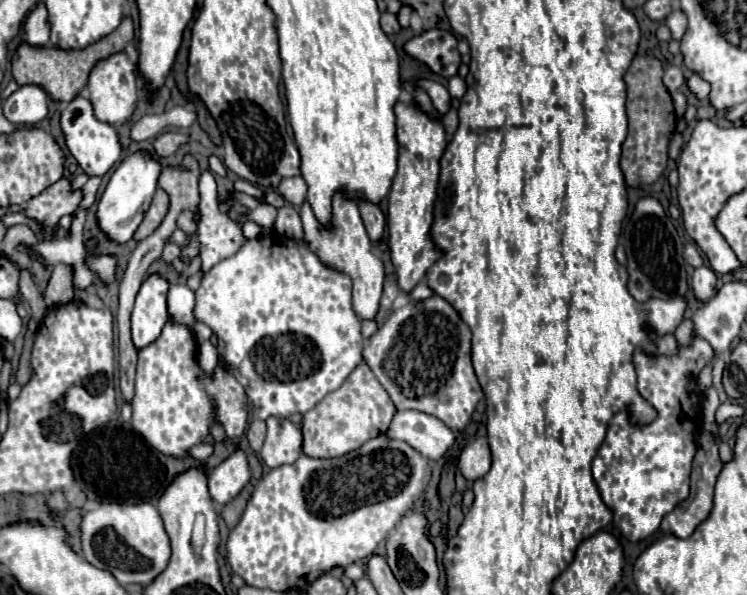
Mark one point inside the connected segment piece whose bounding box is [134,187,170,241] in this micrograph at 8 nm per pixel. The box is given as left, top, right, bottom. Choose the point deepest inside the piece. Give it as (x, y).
(159, 208)

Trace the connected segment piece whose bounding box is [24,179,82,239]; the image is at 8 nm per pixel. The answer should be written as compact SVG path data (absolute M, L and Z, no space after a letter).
M60 179L58 183L54 183L52 187L48 187L42 195L30 199L26 203L24 213L32 219L44 221L46 223L46 231L44 231L44 239L50 239L50 229L52 225L68 213L76 213L76 207L82 199L80 191L70 191L70 181L68 179Z

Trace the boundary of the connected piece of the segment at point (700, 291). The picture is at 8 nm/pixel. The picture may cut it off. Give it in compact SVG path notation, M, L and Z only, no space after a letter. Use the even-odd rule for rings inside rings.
M698 267L694 269L692 275L692 287L694 287L694 297L700 301L710 301L714 291L716 291L716 275L708 267Z

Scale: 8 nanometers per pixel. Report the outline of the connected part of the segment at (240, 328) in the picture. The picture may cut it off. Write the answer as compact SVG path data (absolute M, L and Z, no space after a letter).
M272 235L272 237L258 237L258 239L246 239L244 245L232 255L226 257L224 261L216 263L202 279L200 289L196 291L196 309L194 309L194 317L200 323L206 323L212 331L216 331L218 339L224 341L224 359L228 363L228 367L234 371L236 379L244 385L246 395L256 411L256 417L266 421L270 415L276 417L288 417L294 413L306 413L310 411L320 399L324 399L330 391L338 389L344 379L356 369L356 365L360 365L362 361L362 347L364 347L364 337L360 333L360 319L356 317L354 309L352 309L352 281L348 275L332 271L328 267L324 267L320 263L320 259L306 247L304 241L296 241L296 239L288 239L282 235Z

